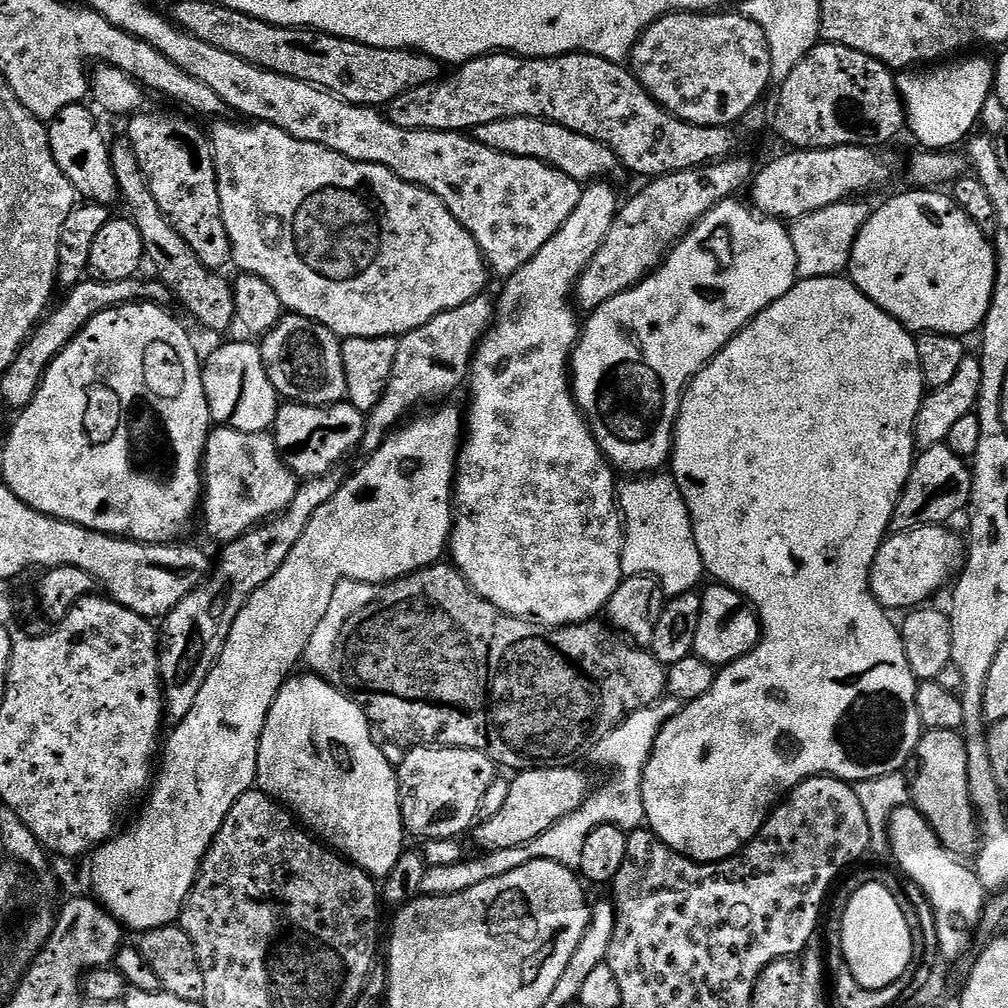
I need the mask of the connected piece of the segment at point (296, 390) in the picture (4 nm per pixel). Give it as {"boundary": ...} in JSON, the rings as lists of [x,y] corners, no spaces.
{"boundary":[[[295,314],[281,316],[278,326],[266,333],[258,344],[277,397],[310,406],[341,403],[348,395],[341,343],[341,337],[310,318]]]}

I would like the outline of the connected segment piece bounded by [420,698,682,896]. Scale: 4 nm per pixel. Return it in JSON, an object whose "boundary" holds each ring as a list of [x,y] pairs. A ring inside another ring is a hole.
{"boundary":[[[665,698],[657,703],[640,708],[625,718],[604,741],[600,743],[599,751],[604,752],[604,760],[616,767],[616,773],[609,784],[593,791],[574,814],[562,818],[546,834],[534,838],[523,848],[498,848],[487,853],[488,860],[465,859],[459,864],[450,864],[441,868],[429,867],[422,878],[420,892],[426,896],[449,896],[462,890],[470,890],[470,886],[478,886],[478,882],[486,882],[490,878],[498,878],[502,874],[510,874],[510,870],[518,870],[518,866],[526,866],[535,860],[558,862],[573,870],[579,869],[582,862],[582,849],[586,846],[586,838],[592,831],[603,824],[616,824],[625,830],[636,830],[645,823],[644,814],[644,768],[652,757],[658,734],[664,729],[668,720],[673,720],[679,714],[681,701]]]}

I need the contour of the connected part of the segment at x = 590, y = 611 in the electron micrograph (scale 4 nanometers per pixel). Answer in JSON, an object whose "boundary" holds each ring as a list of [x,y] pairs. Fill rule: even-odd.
{"boundary":[[[592,184],[589,188],[587,185],[581,191],[574,214],[566,218],[558,234],[550,238],[550,242],[546,242],[546,246],[538,250],[535,258],[526,262],[526,266],[519,268],[515,276],[511,277],[509,284],[512,285],[508,288],[508,296],[512,300],[520,300],[520,305],[513,312],[506,313],[501,320],[499,317],[488,329],[487,336],[481,340],[475,356],[472,357],[470,369],[472,405],[469,406],[468,412],[466,408],[466,439],[458,457],[458,475],[454,480],[454,525],[450,556],[453,556],[451,559],[455,567],[459,568],[461,574],[468,579],[468,585],[479,596],[486,598],[504,612],[509,612],[511,616],[531,618],[549,626],[583,624],[591,621],[591,616],[596,616],[599,612],[601,615],[607,609],[612,595],[618,590],[620,581],[625,577],[622,570],[624,526],[618,507],[618,476],[608,459],[604,457],[603,450],[596,444],[570,387],[570,357],[573,355],[576,341],[580,339],[582,324],[579,319],[576,321],[576,312],[568,305],[567,300],[567,296],[573,295],[576,281],[580,279],[594,254],[598,254],[598,250],[604,245],[604,239],[610,234],[612,223],[616,221],[617,211],[616,192],[610,185]]]}

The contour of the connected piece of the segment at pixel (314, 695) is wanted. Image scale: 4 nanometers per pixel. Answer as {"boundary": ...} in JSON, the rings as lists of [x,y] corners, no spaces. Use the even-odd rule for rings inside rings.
{"boundary":[[[296,674],[285,680],[270,706],[258,746],[255,787],[287,806],[301,821],[304,819],[325,845],[357,864],[369,876],[386,878],[406,851],[402,784],[397,769],[394,764],[392,768],[383,750],[376,745],[373,725],[351,695],[338,690],[335,683],[327,684],[323,675],[307,675]]]}

